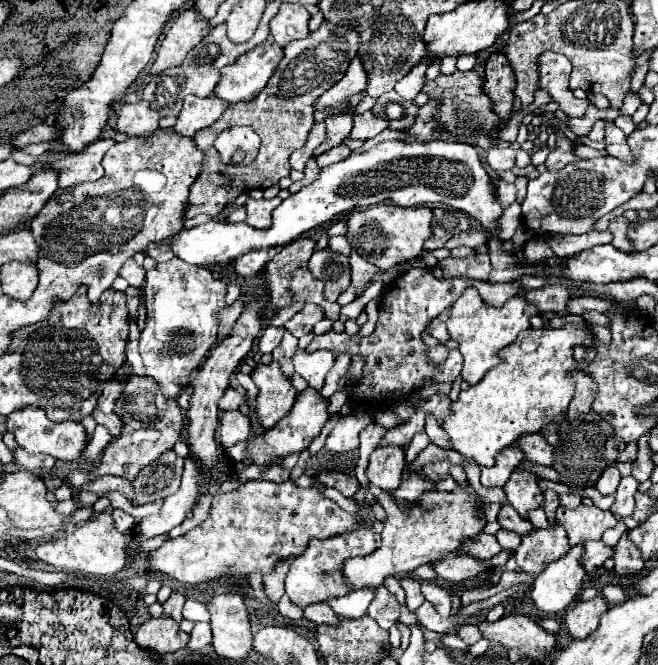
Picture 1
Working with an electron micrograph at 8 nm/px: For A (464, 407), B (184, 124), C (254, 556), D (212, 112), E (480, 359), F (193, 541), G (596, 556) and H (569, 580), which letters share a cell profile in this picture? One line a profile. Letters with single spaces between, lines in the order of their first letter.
A
B D
C F
E
G
H

